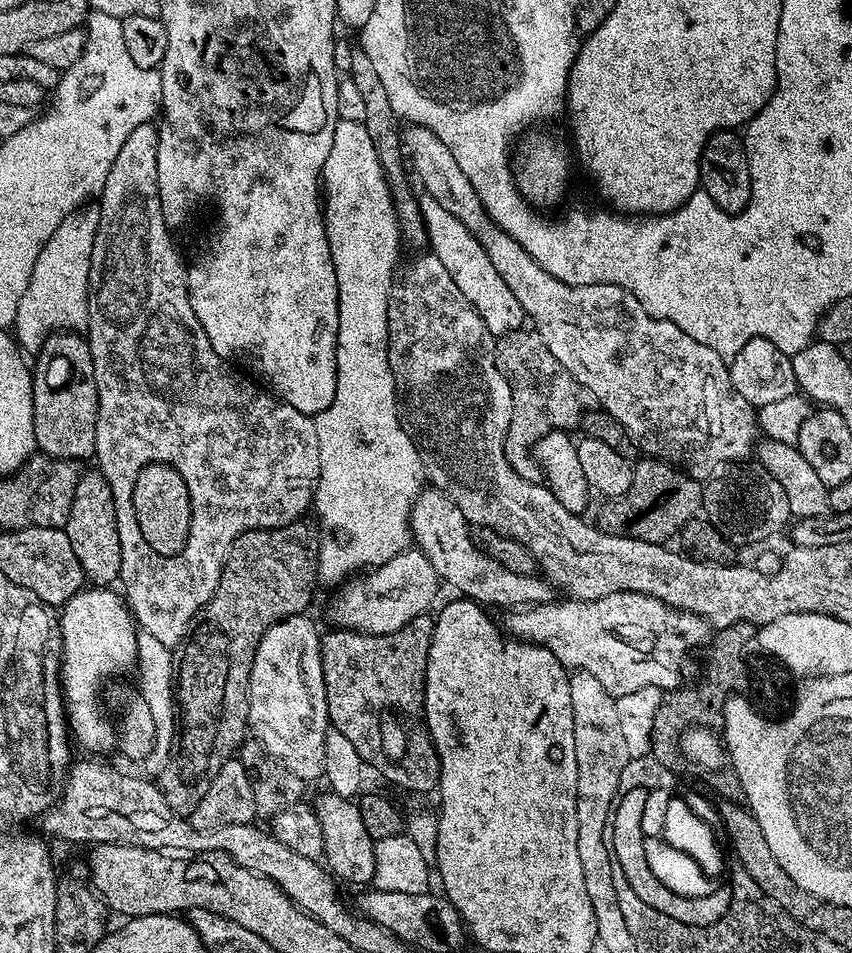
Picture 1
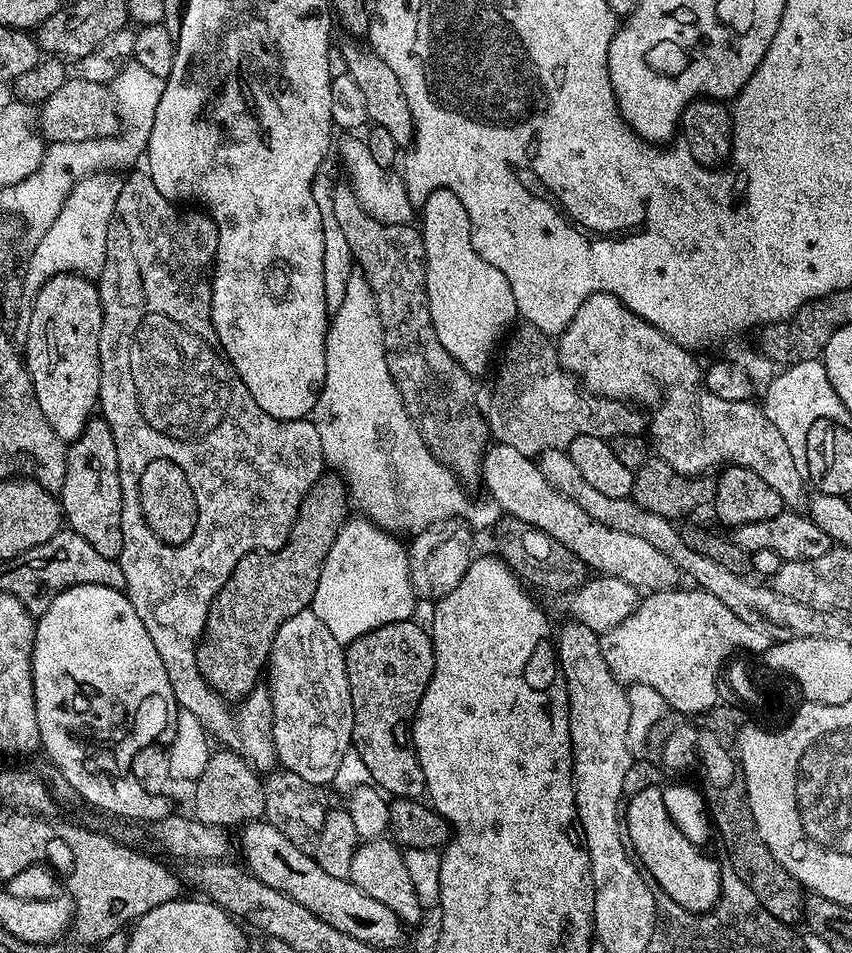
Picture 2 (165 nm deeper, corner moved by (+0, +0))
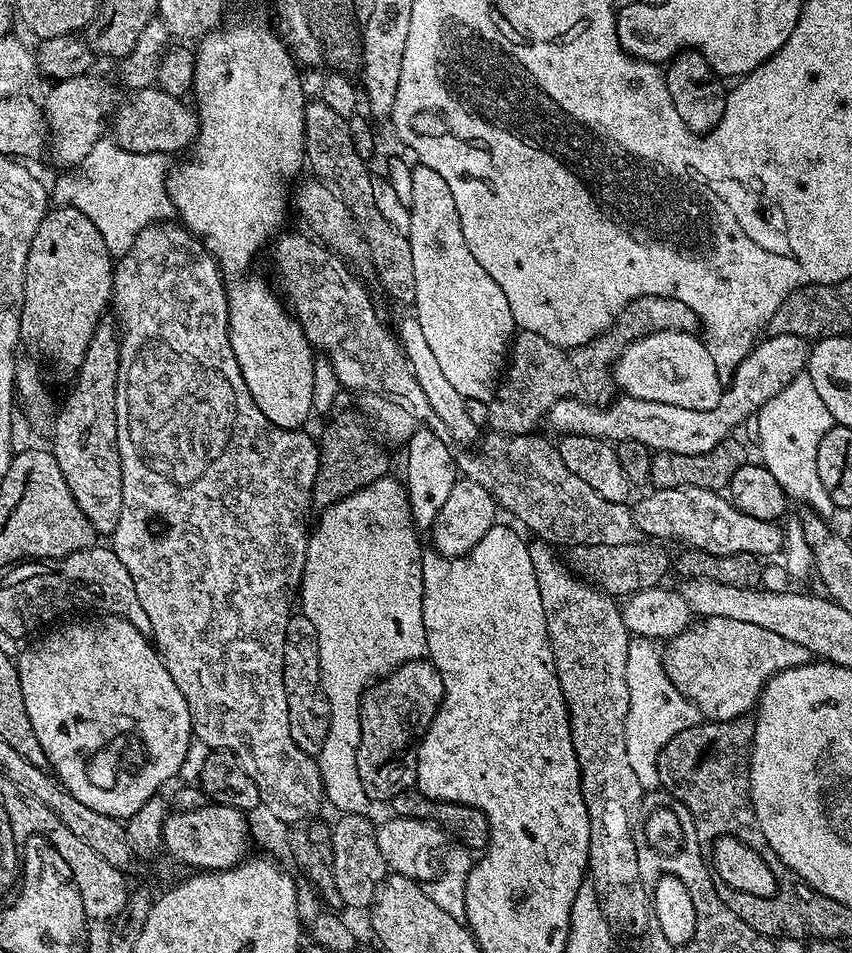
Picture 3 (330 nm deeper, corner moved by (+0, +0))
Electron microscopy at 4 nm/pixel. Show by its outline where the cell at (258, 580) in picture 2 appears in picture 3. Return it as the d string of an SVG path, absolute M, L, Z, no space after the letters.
M359 411L358 413L338 412L321 430L320 436L318 435L320 465L312 487L312 503L320 510L337 504L342 498L354 494L359 488L370 486L376 480L383 480L389 475L387 452L389 449L379 439L372 440L374 432L369 421Z

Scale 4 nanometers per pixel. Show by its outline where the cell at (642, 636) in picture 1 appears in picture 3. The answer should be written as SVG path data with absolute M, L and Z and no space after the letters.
M710 616L698 624L667 641L662 655L670 682L697 704L701 717L712 722L747 715L759 703L761 691L774 673L804 665L812 658L798 642L750 622Z

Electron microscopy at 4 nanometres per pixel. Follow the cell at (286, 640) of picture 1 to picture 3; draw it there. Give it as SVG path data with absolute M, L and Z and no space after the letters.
M294 614L288 620L284 643L284 685L290 710L290 734L294 742L303 752L319 753L328 729L328 703L320 685L318 634L314 630L314 622L303 614Z

